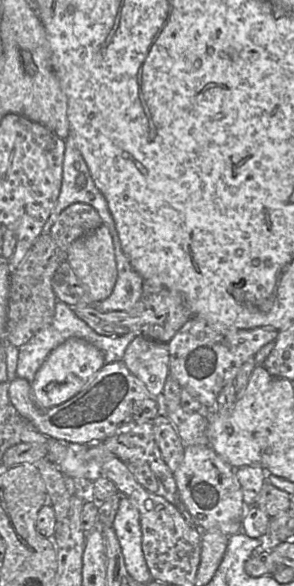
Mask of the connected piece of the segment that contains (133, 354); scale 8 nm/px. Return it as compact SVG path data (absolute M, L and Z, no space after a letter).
M136 336L127 346L122 361L151 396L161 398L165 382L170 376L166 343Z

